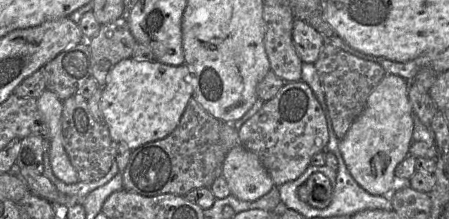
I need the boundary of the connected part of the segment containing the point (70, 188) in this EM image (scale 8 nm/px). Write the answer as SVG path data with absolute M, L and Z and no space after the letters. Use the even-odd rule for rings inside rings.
M46 134L43 136L43 175L46 176L58 189L58 191L71 199L82 201L90 192L107 184L117 173L118 164L116 161L112 163L109 172L100 180L93 182L77 182L67 184L58 179L51 168L50 164L50 140Z

